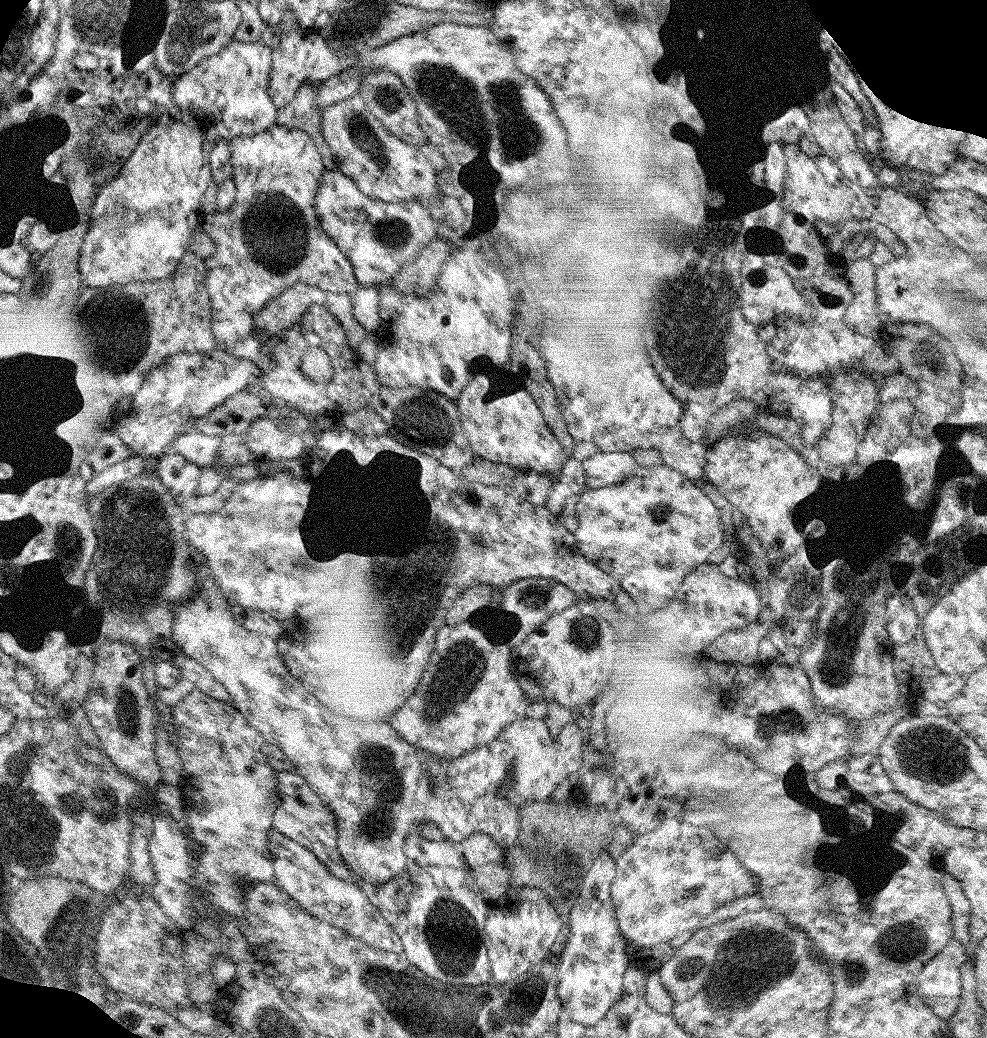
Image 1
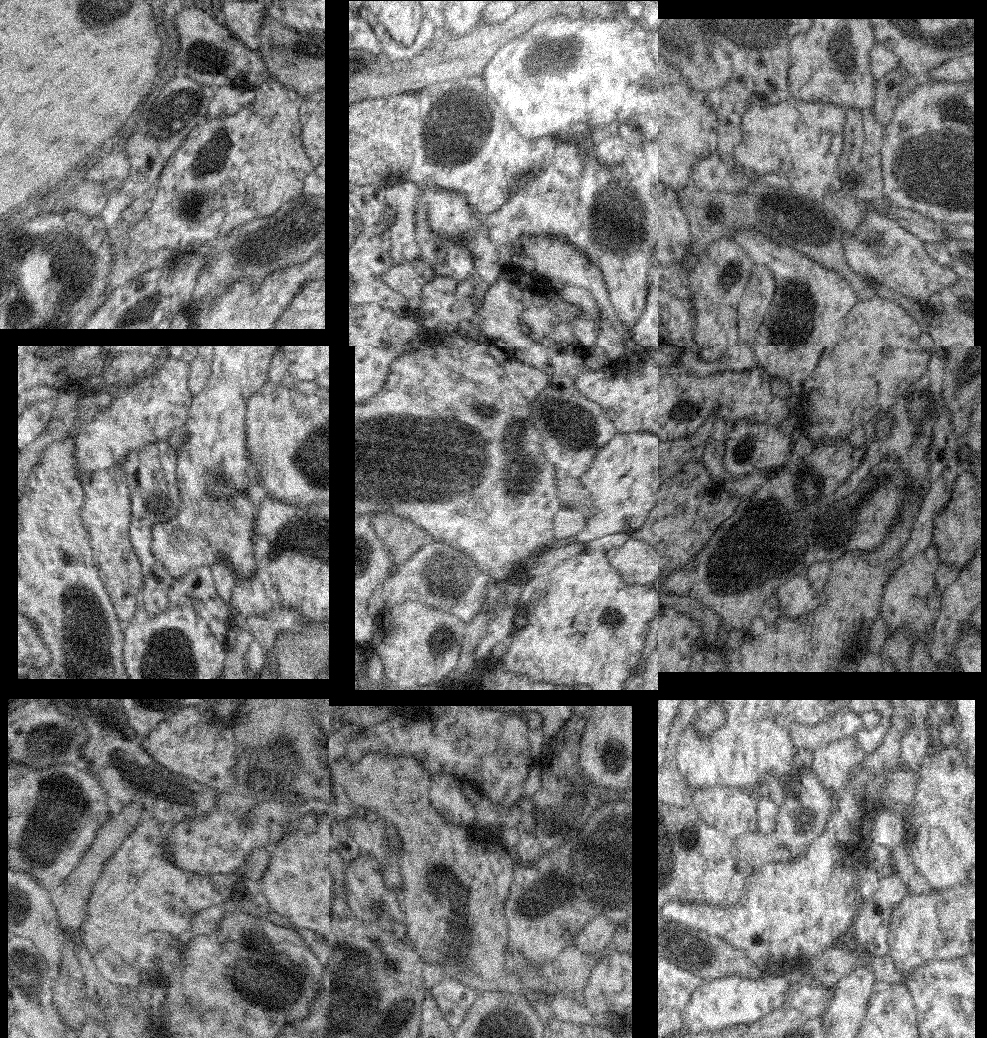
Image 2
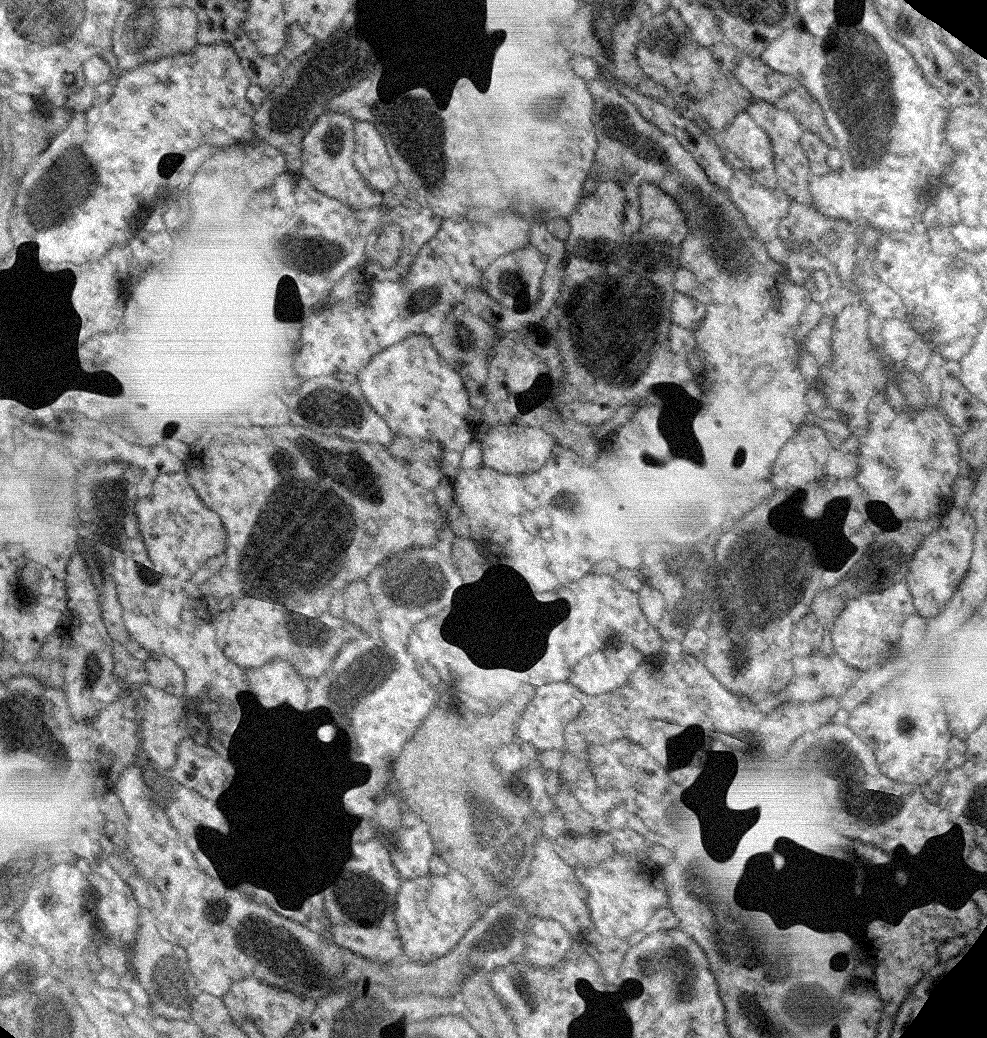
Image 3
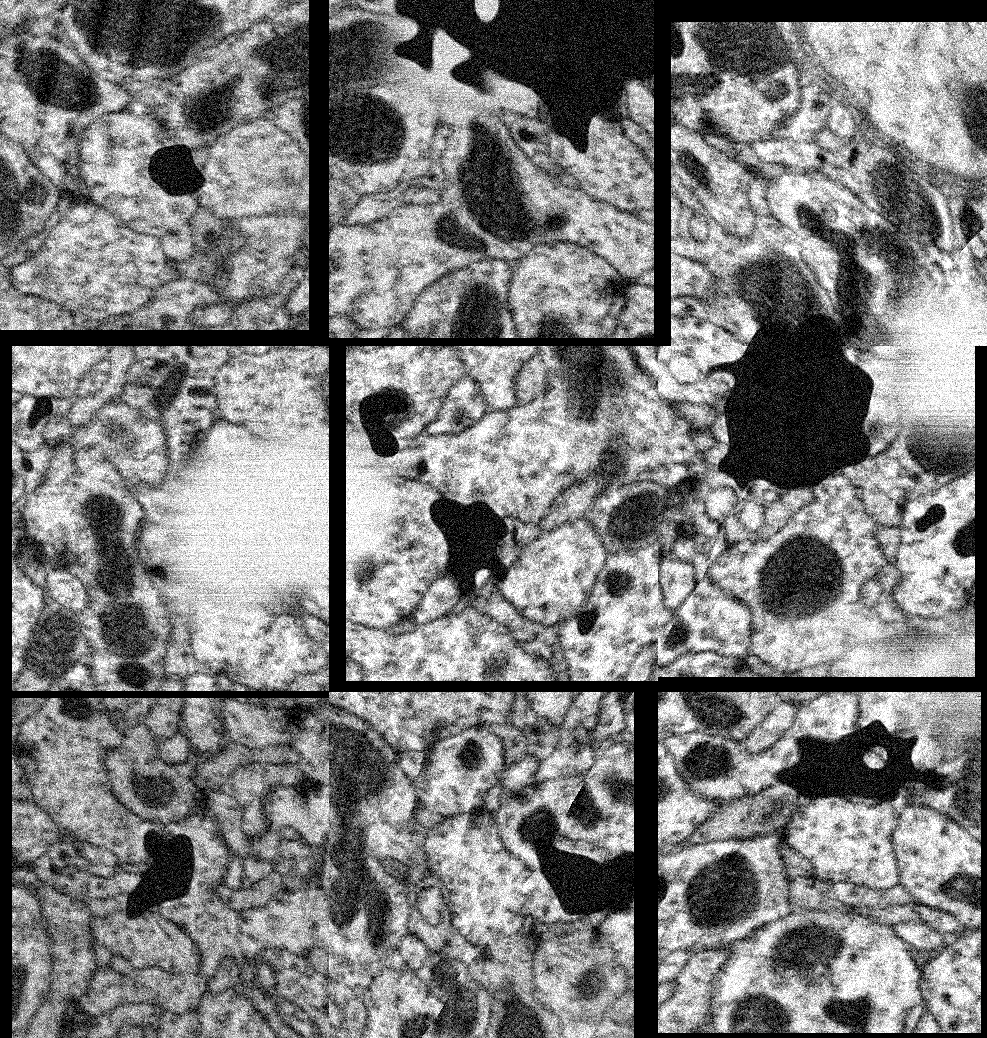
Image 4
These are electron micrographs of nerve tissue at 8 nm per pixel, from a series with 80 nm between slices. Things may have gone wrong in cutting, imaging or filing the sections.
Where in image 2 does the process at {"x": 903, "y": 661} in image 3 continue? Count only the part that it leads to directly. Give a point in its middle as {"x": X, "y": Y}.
{"x": 565, "y": 1009}

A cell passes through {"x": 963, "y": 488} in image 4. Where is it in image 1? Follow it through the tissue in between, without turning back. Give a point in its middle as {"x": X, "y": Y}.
{"x": 144, "y": 223}

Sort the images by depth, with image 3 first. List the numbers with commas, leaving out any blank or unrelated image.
3, 2, 1, 4

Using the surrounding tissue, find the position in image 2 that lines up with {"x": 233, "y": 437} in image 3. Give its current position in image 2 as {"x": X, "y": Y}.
{"x": 473, "y": 358}

